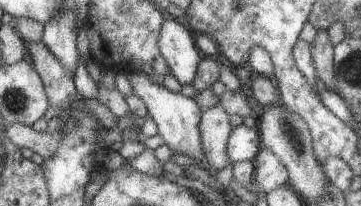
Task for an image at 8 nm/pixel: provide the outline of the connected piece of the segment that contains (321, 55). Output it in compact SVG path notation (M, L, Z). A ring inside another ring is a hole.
M326 29L319 30L317 38L311 42L311 56L319 78L325 82L329 90L335 91L337 78L335 78L334 44Z

